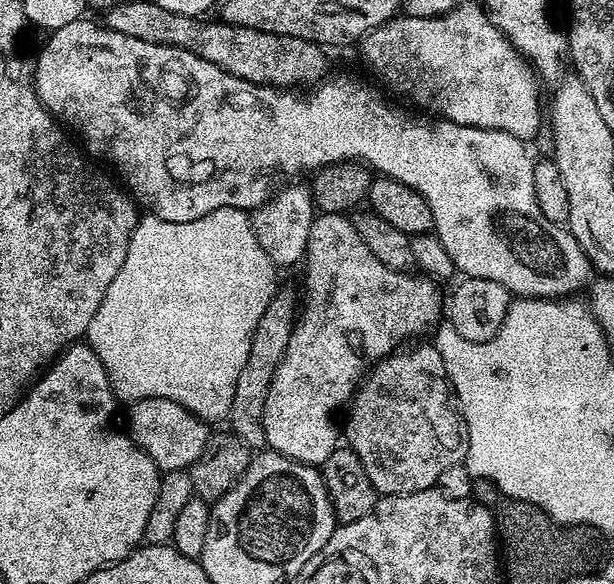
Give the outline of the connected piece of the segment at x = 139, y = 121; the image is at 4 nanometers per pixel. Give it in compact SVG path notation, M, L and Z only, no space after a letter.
M86 16L77 18L72 24L64 24L64 28L53 31L47 37L50 39L43 44L42 51L38 54L38 63L34 66L32 85L34 91L38 93L38 99L44 104L44 108L48 108L48 112L54 115L63 127L73 131L80 139L81 145L95 159L103 158L104 161L118 166L119 172L126 177L125 185L136 199L137 205L142 208L147 206L150 209L147 211L153 217L169 222L187 222L188 220L200 220L200 216L208 216L208 212L216 212L216 208L236 208L253 212L265 202L270 201L276 190L274 177L277 174L298 174L301 170L317 172L323 166L358 163L365 164L381 177L391 178L412 188L420 196L424 196L424 200L428 200L428 208L432 208L432 220L434 221L433 233L438 235L440 244L444 244L444 252L452 256L455 271L461 272L467 278L486 277L488 280L496 280L508 290L510 295L519 298L560 299L577 295L579 293L577 290L589 280L590 274L592 275L591 264L585 252L580 248L580 244L576 244L576 240L570 235L569 229L566 226L552 224L552 220L547 220L544 212L540 212L540 204L536 204L536 188L532 184L535 159L530 158L529 152L526 151L527 143L516 136L509 135L506 131L466 127L464 124L445 120L425 122L422 118L413 118L408 111L397 110L396 107L389 106L372 87L365 86L364 83L357 82L356 79L349 78L346 74L338 74L330 79L327 77L325 81L318 84L323 84L323 86L316 87L311 94L302 94L306 92L295 92L290 88L252 84L248 80L240 80L240 76L232 76L224 72L224 68L216 68L216 64L184 48L152 44L148 40L136 40L136 36L123 36L120 32L112 32L104 24L98 23L97 26L88 19L89 17Z

